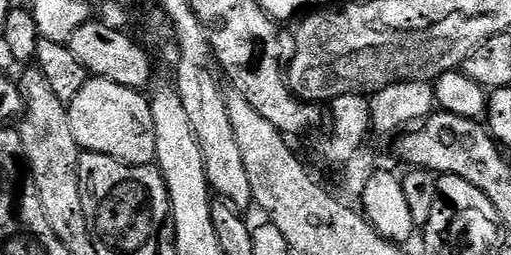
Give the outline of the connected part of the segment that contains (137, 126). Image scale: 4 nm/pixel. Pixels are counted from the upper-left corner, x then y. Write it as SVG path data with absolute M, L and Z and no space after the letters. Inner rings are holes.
M91 77L81 87L77 99L67 105L69 127L73 127L73 139L77 139L80 150L89 153L100 153L106 157L117 159L126 165L150 165L155 161L157 151L157 135L153 131L153 111L151 102L140 90L121 87L121 83L113 83L104 77Z

